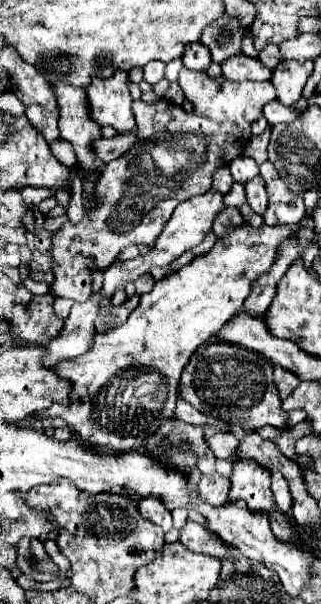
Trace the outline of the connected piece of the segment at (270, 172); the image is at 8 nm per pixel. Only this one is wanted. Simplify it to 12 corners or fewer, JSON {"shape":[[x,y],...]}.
{"shape":[[269,160],[261,164],[269,208],[265,224],[283,226],[305,216],[303,198],[285,186]]}

